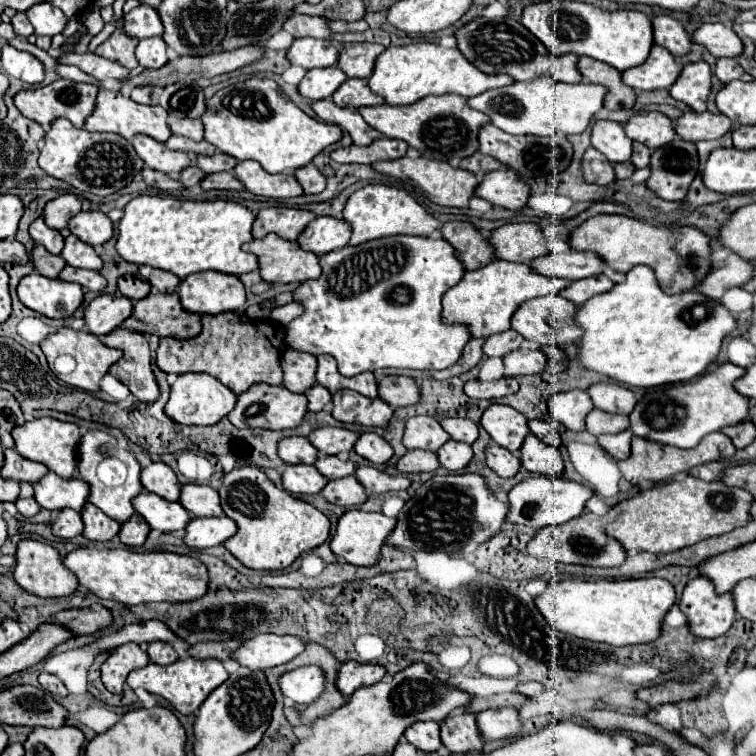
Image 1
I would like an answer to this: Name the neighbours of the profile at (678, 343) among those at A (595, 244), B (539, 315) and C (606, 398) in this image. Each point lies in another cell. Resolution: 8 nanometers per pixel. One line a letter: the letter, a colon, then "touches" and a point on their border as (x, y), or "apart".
A: touches (657, 281)
B: touches (578, 324)
C: touches (620, 383)

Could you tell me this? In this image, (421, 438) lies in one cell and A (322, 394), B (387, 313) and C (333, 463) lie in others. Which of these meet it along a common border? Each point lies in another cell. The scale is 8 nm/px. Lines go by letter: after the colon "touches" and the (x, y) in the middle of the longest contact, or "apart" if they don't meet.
A: apart
B: apart
C: apart

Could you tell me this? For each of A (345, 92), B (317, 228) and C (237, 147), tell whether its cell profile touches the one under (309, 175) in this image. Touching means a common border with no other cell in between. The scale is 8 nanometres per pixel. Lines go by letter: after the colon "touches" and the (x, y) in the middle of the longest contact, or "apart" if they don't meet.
A: apart
B: apart
C: touches (301, 166)

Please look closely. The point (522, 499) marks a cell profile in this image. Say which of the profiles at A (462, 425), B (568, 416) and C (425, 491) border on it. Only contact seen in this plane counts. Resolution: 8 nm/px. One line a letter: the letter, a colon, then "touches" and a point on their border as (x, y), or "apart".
A: apart
B: apart
C: touches (508, 510)

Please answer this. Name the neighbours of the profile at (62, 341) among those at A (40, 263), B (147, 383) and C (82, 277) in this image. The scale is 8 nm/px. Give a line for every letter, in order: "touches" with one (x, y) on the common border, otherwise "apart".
A: apart
B: touches (116, 349)
C: apart

